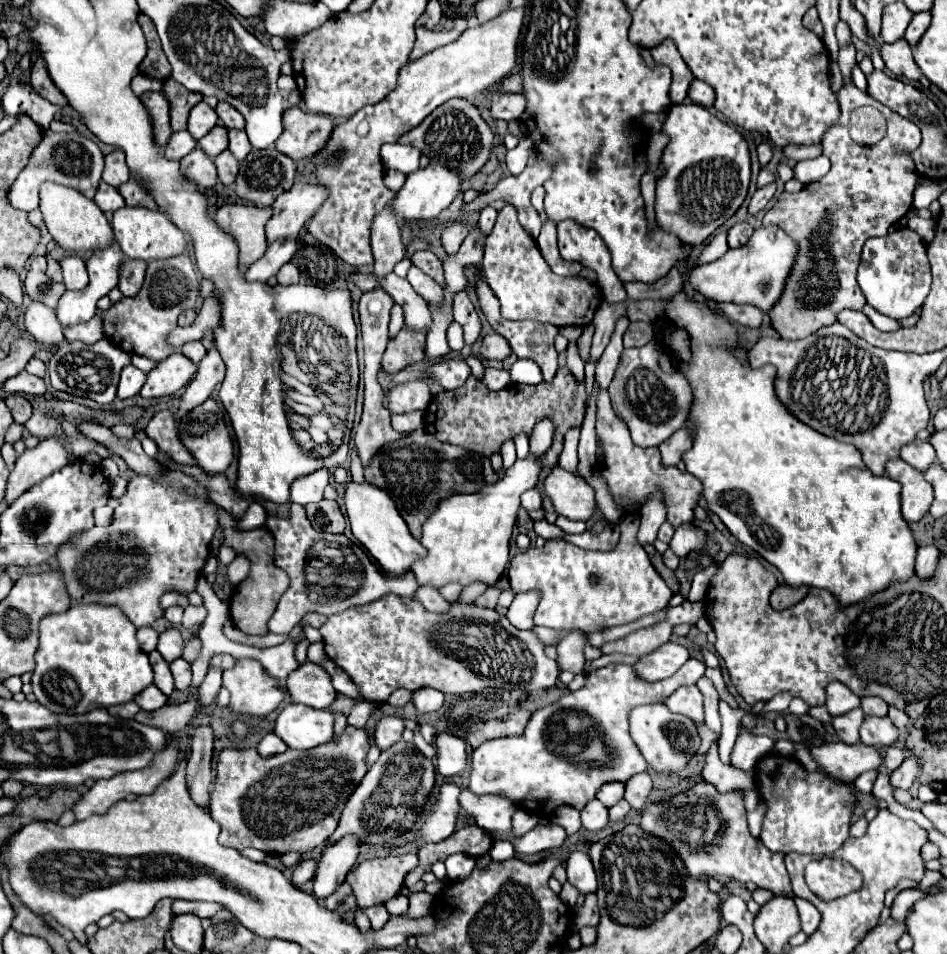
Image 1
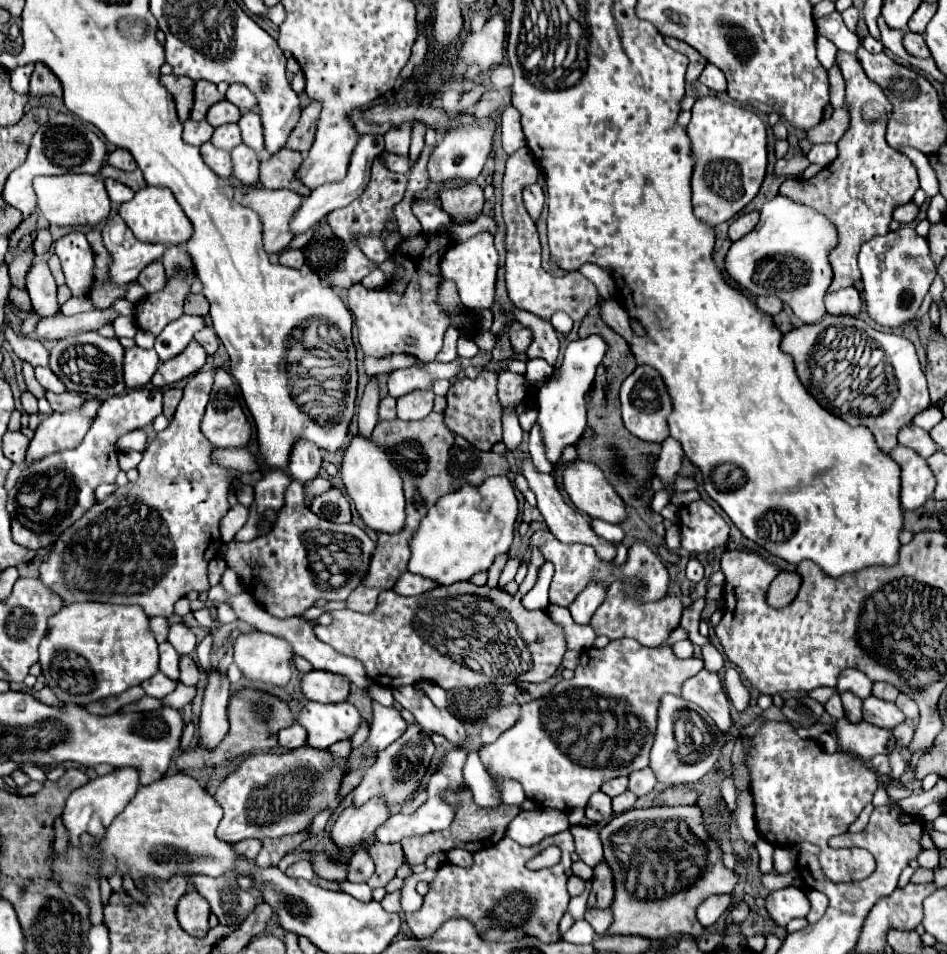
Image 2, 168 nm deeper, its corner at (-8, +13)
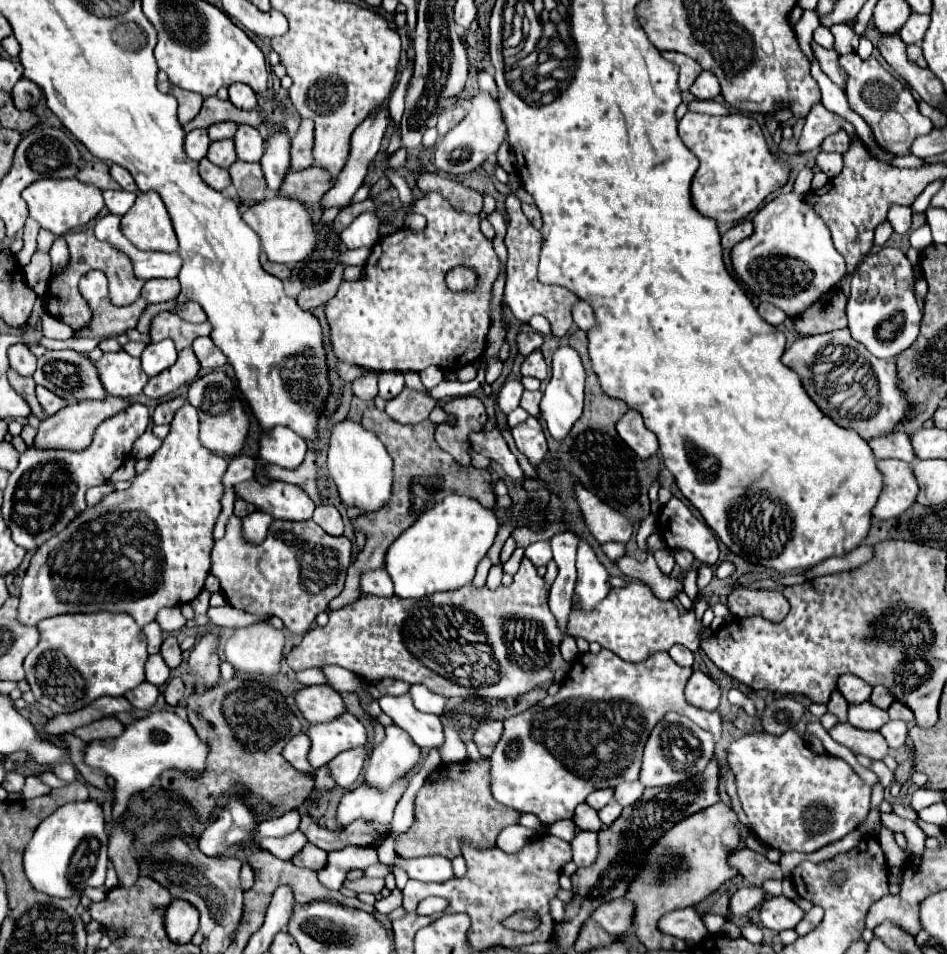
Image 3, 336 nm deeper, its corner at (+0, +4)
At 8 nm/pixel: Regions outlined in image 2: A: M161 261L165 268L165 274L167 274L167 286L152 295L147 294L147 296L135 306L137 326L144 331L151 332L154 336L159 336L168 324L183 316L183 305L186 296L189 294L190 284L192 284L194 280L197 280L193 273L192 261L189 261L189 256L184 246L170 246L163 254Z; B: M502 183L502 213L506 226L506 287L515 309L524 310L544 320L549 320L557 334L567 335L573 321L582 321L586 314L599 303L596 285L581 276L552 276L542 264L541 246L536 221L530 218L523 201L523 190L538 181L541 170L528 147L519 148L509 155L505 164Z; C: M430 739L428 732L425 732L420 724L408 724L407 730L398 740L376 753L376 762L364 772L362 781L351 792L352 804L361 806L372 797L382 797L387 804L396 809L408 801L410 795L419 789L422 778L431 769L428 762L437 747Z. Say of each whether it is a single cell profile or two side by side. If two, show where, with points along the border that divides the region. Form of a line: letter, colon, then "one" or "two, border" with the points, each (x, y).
A: one
B: two, border (549, 319), (557, 310), (560, 310), (564, 311), (573, 320)
C: one

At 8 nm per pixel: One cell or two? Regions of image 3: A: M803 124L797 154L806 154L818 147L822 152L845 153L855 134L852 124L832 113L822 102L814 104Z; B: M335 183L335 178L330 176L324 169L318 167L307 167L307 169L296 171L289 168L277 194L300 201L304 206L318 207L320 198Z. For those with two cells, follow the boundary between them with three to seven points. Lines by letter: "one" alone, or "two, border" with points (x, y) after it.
A: two, border (850, 136), (840, 127), (832, 132), (820, 146)
B: one

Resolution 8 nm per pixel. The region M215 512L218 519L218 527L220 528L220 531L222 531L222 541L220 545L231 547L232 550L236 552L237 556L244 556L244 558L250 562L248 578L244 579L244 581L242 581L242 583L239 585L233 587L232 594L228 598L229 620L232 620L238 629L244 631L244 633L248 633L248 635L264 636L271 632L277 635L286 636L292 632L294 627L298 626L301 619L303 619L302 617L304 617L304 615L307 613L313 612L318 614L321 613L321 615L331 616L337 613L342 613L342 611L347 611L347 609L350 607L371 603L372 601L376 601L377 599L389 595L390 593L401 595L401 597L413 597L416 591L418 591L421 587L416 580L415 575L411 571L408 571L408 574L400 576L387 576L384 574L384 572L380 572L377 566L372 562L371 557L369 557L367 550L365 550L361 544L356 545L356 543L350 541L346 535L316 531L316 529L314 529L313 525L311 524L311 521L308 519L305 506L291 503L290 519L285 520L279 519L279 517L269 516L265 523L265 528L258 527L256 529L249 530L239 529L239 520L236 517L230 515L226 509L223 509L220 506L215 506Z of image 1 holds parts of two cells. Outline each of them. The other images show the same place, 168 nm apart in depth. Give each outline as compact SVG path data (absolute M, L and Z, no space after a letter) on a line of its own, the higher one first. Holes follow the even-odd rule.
M291 503L290 519L269 516L265 528L268 528L274 537L275 565L282 568L290 578L288 590L282 594L272 618L269 619L268 629L271 633L289 635L307 613L331 616L347 611L350 607L371 603L390 593L401 595L401 597L413 597L421 587L411 571L400 576L387 576L384 572L380 572L369 557L367 550L361 544L356 545L350 541L346 535L316 531L308 519L305 506Z
M215 506L215 512L218 519L218 527L222 531L220 545L231 547L237 556L244 556L250 562L248 578L233 587L232 594L228 598L229 620L232 620L238 629L248 633L248 635L267 635L269 633L269 619L272 618L282 594L290 586L288 574L275 565L274 537L268 528L239 529L239 520L220 506Z

